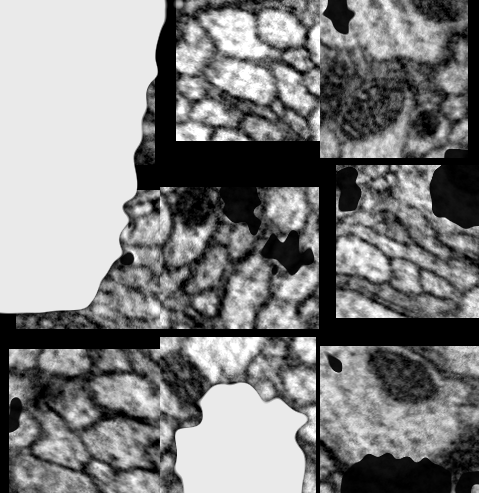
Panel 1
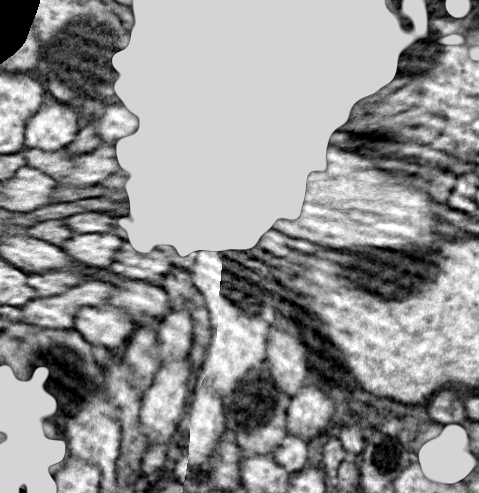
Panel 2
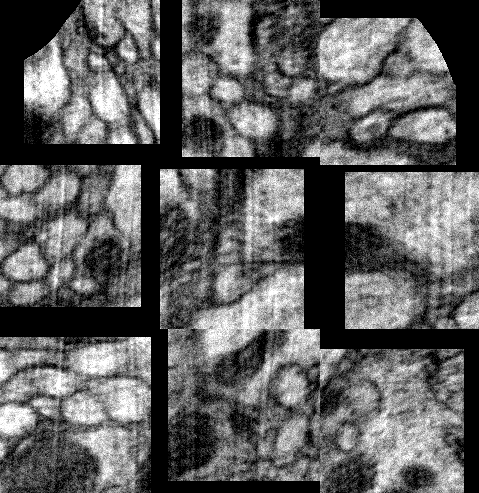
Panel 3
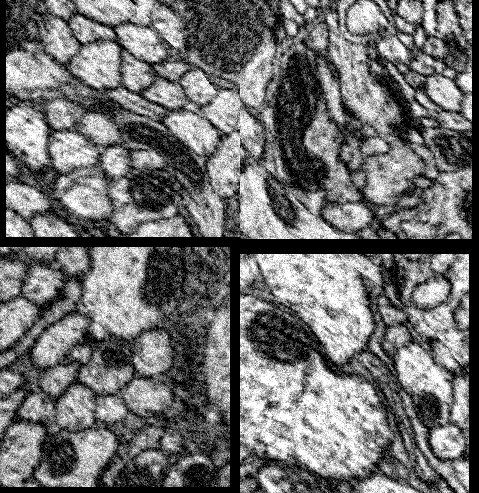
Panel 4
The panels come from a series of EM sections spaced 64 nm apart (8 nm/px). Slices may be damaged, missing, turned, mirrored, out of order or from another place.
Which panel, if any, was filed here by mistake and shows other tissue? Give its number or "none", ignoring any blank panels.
none

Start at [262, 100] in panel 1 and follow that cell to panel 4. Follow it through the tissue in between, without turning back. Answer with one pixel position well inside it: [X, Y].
[201, 136]

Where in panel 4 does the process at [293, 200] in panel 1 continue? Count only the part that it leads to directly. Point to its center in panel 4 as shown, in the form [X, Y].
[145, 395]

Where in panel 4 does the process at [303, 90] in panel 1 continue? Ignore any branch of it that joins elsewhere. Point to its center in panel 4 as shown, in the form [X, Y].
[168, 94]

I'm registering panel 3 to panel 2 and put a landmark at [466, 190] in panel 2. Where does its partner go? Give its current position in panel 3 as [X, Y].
[442, 323]

